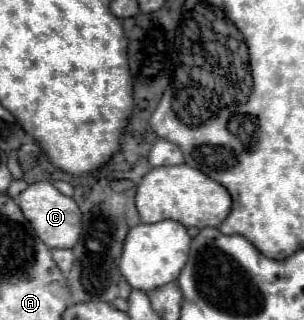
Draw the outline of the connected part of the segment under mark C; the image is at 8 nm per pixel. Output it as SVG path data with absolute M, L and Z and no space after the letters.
M49 181L33 183L19 195L19 207L23 215L33 225L37 237L49 249L73 249L81 237L81 211L71 197L65 197L59 189L55 189Z

